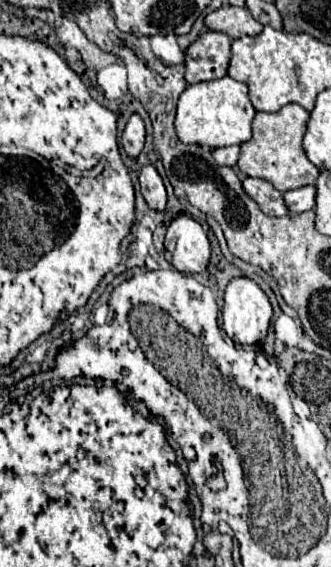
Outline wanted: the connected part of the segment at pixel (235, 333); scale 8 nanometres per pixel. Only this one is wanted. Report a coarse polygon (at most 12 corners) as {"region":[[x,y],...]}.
{"region":[[229,281],[223,329],[241,345],[265,339],[271,303],[261,287]]}

